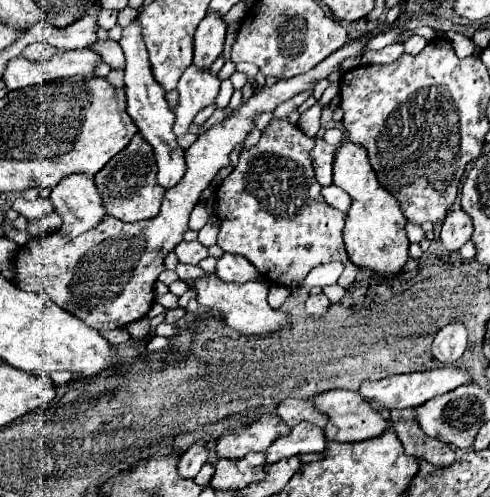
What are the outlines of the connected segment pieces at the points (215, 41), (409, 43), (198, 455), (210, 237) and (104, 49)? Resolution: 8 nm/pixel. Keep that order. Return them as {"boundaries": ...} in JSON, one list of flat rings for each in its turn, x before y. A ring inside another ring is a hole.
{"boundaries":[[[206,17,196,29,194,41,194,65,198,69,210,69,224,49,226,23,220,17]],[[412,35,403,44,405,53,417,55,427,44,428,40,419,35]],[[194,443,184,457,180,457,178,461,178,475,184,479,194,479,198,475,198,471,202,469,202,465,206,463,208,457,208,449,206,443]],[[212,217,212,219,198,231,198,241,200,241,202,245,210,247,210,245,216,243,216,235,218,235,218,223,216,223,214,217]],[[98,39,92,47,90,47,94,53,98,53,102,57,104,63,108,63,110,67,124,67,124,53,120,49,120,45,112,39]]]}

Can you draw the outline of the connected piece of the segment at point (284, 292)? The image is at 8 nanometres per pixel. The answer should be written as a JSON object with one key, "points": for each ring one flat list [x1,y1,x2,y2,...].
{"points":[[273,284,268,295,268,302,273,309,278,309,282,306,290,291,283,285]]}

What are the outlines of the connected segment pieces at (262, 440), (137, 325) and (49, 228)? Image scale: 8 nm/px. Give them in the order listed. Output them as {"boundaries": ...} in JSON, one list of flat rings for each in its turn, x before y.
{"boundaries":[[[278,415,262,417,248,427,224,435,216,445,216,453,228,459,242,459,250,451,266,451,278,437,288,433,290,427]],[[142,317,142,319,138,319,138,321,130,323,130,325,126,325,124,329,132,335,132,339,146,337,146,335,150,335,150,319,148,319,148,317]],[[50,213,50,215,42,217,42,219,34,219,34,221,28,221,28,227,26,227,26,231,28,231,30,235,38,237,38,235,46,235,46,233,52,233,52,231,54,231,54,229,58,229,60,225,62,225,60,217,58,217,56,213]]]}

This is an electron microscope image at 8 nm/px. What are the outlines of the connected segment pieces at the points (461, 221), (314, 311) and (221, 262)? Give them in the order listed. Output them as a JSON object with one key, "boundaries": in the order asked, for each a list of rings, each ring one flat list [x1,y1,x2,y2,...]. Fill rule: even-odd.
{"boundaries":[[[450,211,442,225,442,245,448,251,458,251,472,235,472,219,464,211]],[[320,293,320,295,310,295,310,297,306,299,306,311,308,311,310,317,318,317,318,315,326,313,328,305,330,305,330,301,328,301,328,297,326,297,324,293]],[[224,253,218,259,216,275,222,281,232,281,232,283,248,283,254,279,260,279,258,269,248,259,242,259,240,255,230,255,230,253]]]}

